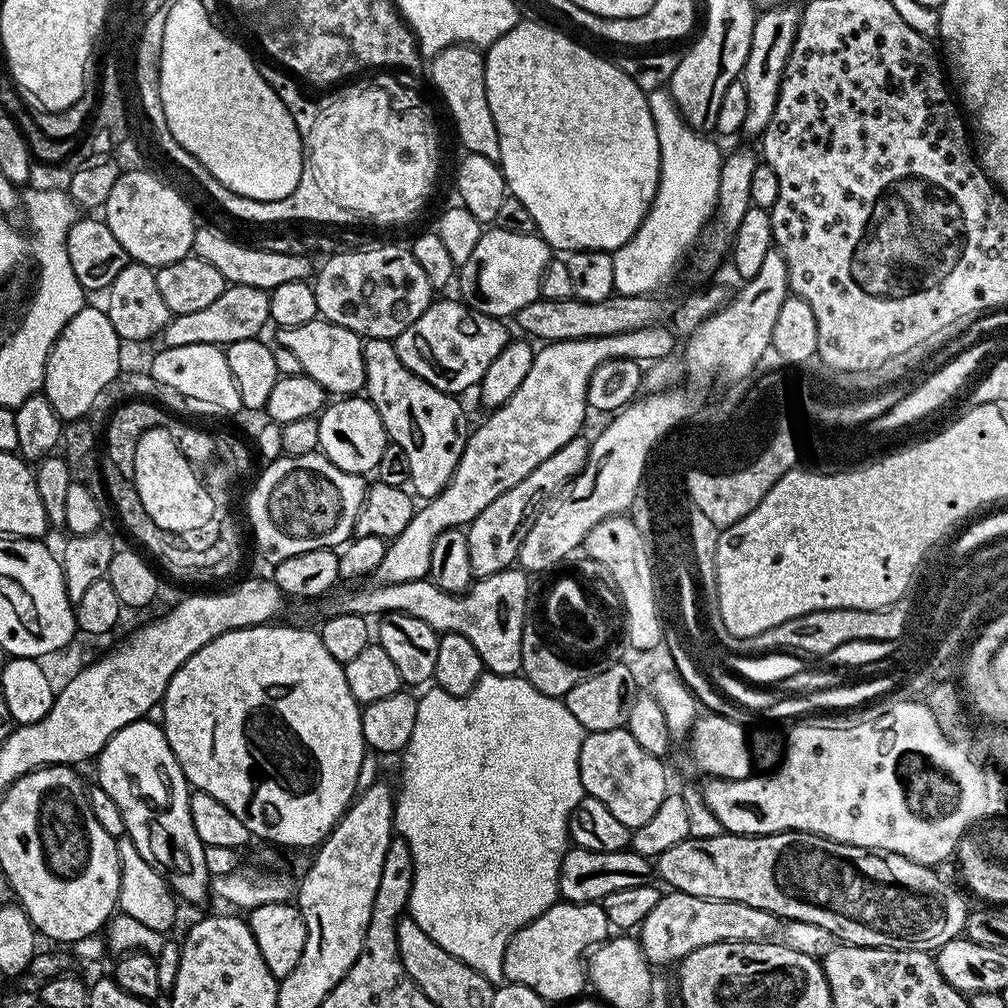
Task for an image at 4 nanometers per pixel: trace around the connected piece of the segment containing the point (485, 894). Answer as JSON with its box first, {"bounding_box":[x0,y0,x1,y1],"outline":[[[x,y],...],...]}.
{"bounding_box":[395,674,586,982],"outline":[[[485,674],[465,696],[446,694],[446,690],[435,686],[429,687],[423,697],[417,699],[418,718],[414,718],[414,734],[410,734],[410,742],[404,747],[404,773],[400,776],[400,788],[395,793],[396,819],[395,831],[399,839],[410,846],[410,854],[414,862],[414,878],[412,893],[408,899],[407,911],[450,954],[454,954],[462,962],[466,962],[474,970],[478,970],[487,980],[500,982],[504,980],[504,951],[508,940],[518,928],[524,928],[532,920],[536,920],[547,908],[557,903],[560,896],[560,863],[564,853],[570,847],[568,839],[568,819],[578,806],[578,802],[586,794],[580,781],[580,751],[585,738],[583,726],[566,710],[563,699],[542,694],[525,680],[523,675],[494,676]]]}

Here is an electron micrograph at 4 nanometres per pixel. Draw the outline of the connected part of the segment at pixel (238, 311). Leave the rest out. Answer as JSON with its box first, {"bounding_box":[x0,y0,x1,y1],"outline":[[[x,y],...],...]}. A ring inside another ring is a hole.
{"bounding_box":[162,284,270,347],"outline":[[[228,284],[223,294],[210,306],[194,310],[194,314],[173,315],[162,333],[163,347],[198,346],[215,344],[227,346],[243,340],[254,340],[261,335],[260,331],[270,324],[270,302],[268,292],[254,286]]]}

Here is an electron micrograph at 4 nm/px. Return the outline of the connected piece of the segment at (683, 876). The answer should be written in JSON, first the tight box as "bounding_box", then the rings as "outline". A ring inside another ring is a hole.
{"bounding_box":[654,832,970,952],"outline":[[[809,832],[691,837],[678,842],[678,846],[670,846],[670,850],[655,857],[654,872],[668,883],[669,889],[677,892],[694,894],[698,898],[746,902],[746,906],[770,910],[781,921],[797,920],[800,924],[813,924],[843,943],[867,948],[922,949],[935,952],[963,933],[970,911],[970,906],[967,906],[957,888],[944,880],[931,865],[915,863],[904,855],[851,846]]]}

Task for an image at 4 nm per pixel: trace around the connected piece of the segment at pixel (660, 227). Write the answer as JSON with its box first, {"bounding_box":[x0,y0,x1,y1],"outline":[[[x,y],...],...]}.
{"bounding_box":[612,87,722,295],"outline":[[[667,87],[647,93],[650,118],[658,130],[660,177],[654,202],[638,230],[612,253],[615,295],[655,293],[676,272],[688,251],[701,239],[716,211],[722,151],[711,135],[695,132],[682,118]]]}

